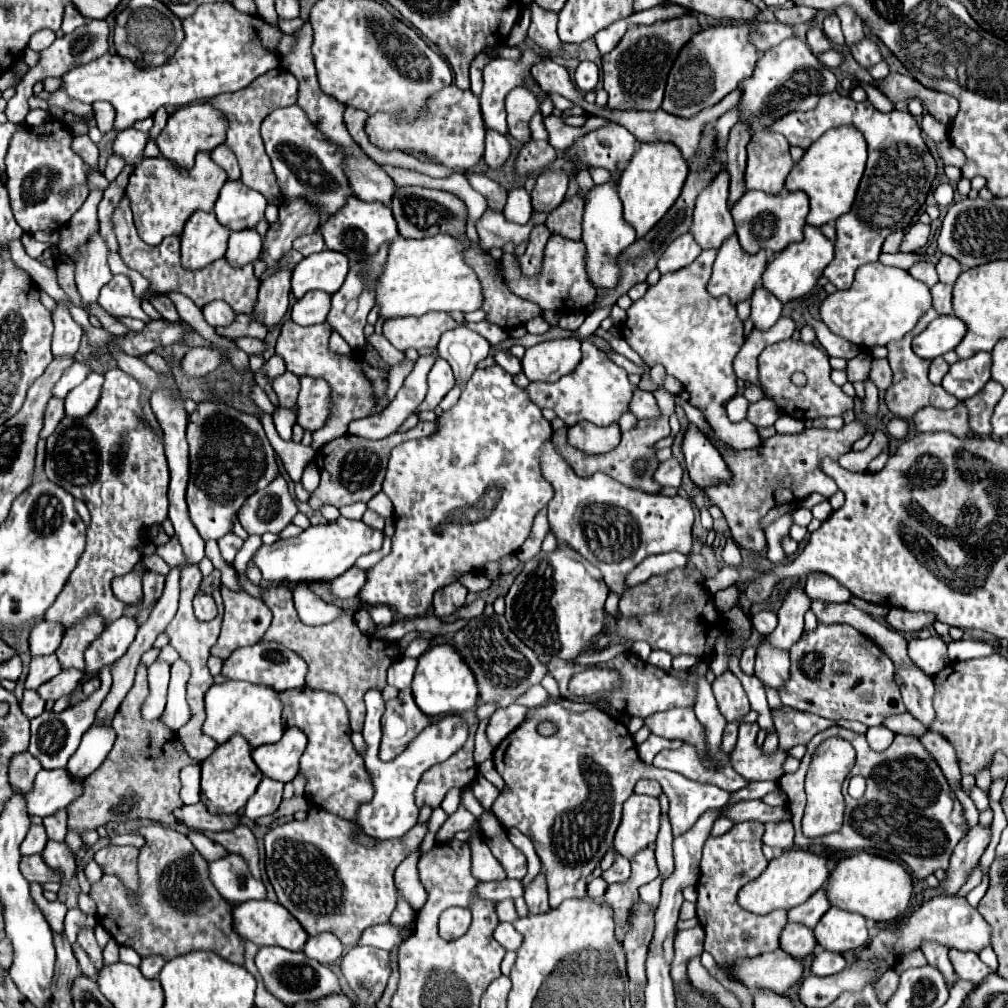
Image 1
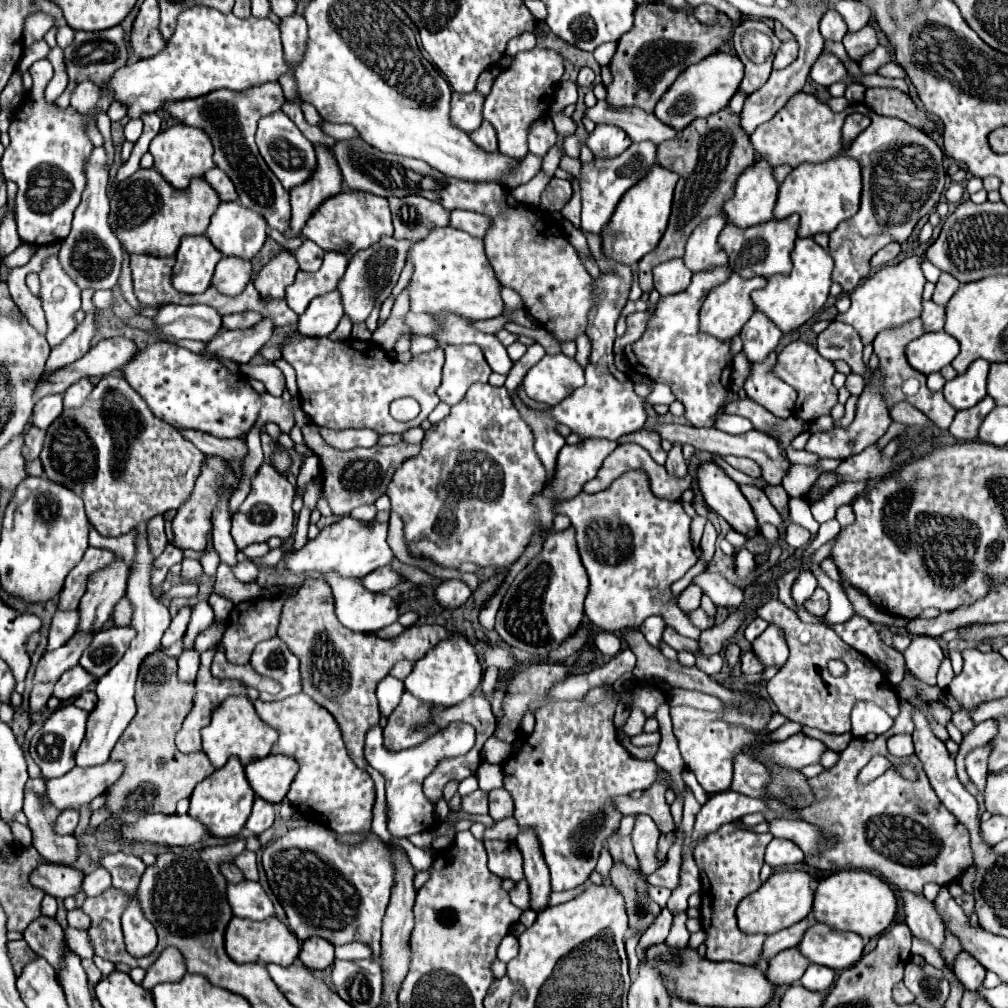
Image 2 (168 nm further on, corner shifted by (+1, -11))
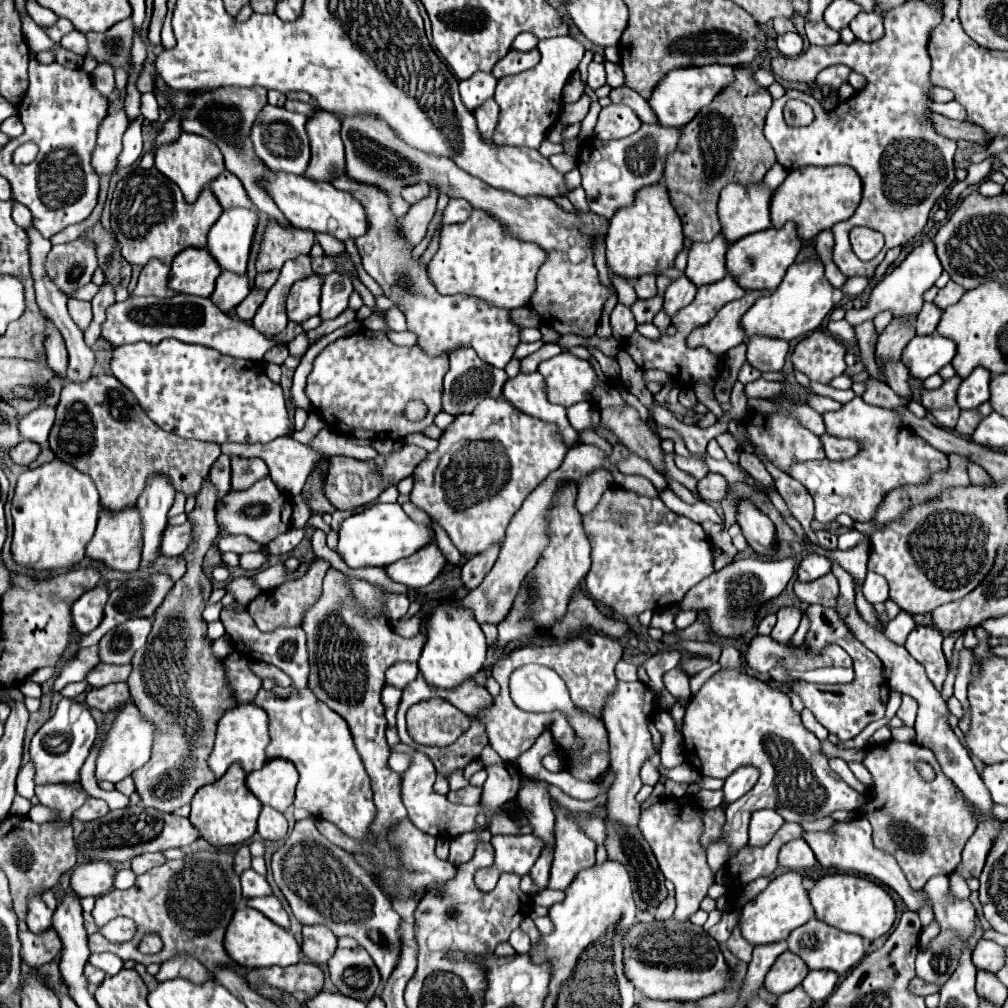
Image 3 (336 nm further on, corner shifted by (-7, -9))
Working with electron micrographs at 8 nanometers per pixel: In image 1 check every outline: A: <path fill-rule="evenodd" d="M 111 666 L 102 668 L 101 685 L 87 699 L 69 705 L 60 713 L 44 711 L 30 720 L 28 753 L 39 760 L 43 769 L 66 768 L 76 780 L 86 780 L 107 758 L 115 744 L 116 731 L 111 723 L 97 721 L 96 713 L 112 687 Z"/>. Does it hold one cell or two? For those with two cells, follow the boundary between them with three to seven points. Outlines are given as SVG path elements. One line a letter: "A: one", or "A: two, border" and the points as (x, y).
A: two, border (96, 721), (84, 731), (78, 747), (66, 762), (66, 767)

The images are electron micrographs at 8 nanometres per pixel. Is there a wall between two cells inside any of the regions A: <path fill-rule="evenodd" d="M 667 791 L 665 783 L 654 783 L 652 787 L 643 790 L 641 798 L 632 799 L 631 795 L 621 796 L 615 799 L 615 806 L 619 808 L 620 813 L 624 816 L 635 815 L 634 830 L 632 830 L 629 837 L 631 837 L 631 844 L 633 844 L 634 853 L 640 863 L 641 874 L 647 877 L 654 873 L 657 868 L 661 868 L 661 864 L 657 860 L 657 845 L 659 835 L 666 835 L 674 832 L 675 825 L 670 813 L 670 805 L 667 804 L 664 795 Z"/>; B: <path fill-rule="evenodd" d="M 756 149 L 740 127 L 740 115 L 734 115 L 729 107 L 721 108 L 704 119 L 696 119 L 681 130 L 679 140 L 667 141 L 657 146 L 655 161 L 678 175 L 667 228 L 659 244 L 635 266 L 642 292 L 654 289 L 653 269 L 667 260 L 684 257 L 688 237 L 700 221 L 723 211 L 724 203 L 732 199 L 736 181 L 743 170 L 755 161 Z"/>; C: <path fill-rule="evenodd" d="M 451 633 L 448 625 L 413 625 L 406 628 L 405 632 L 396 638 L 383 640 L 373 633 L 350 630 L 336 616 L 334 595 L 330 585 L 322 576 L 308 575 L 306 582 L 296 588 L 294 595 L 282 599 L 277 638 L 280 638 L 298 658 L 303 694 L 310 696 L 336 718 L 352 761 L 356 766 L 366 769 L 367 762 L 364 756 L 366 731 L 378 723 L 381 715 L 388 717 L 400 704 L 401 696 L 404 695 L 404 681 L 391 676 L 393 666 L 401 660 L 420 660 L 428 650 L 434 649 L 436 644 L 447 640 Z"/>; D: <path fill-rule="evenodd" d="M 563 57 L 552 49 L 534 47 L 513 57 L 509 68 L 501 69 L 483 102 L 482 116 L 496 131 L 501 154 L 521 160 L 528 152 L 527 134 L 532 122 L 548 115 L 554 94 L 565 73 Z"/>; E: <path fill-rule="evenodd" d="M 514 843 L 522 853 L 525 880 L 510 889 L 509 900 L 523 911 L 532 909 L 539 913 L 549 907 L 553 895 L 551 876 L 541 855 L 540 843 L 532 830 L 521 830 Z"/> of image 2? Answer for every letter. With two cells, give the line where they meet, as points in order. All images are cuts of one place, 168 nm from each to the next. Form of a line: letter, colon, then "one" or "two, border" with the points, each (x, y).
A: two, border (634, 814), (636, 812), (645, 813), (655, 823), (659, 834)
B: one
C: two, border (390, 675), (386, 675), (377, 684), (375, 690), (378, 709), (381, 714)
D: one
E: two, border (525, 878), (528, 886), (528, 903), (530, 908)

